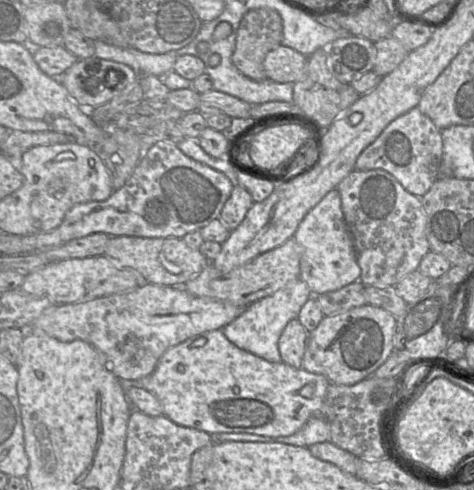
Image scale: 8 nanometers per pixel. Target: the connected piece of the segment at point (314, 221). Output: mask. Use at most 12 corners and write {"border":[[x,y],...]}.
{"border":[[338,189],[299,224],[312,295],[360,280]]}

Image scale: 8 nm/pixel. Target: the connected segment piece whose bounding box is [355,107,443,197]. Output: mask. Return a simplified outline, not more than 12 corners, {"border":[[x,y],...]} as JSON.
{"border":[[418,107],[389,123],[355,169],[417,197],[439,178],[441,130]]}

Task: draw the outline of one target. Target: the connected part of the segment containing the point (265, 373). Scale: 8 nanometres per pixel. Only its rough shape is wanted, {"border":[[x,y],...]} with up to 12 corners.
{"border":[[222,329],[164,352],[140,385],[175,423],[289,436],[329,380]]}

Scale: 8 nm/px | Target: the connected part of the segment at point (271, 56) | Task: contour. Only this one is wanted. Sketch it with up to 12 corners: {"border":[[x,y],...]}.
{"border":[[280,45],[263,62],[267,79],[295,83],[307,57]]}

